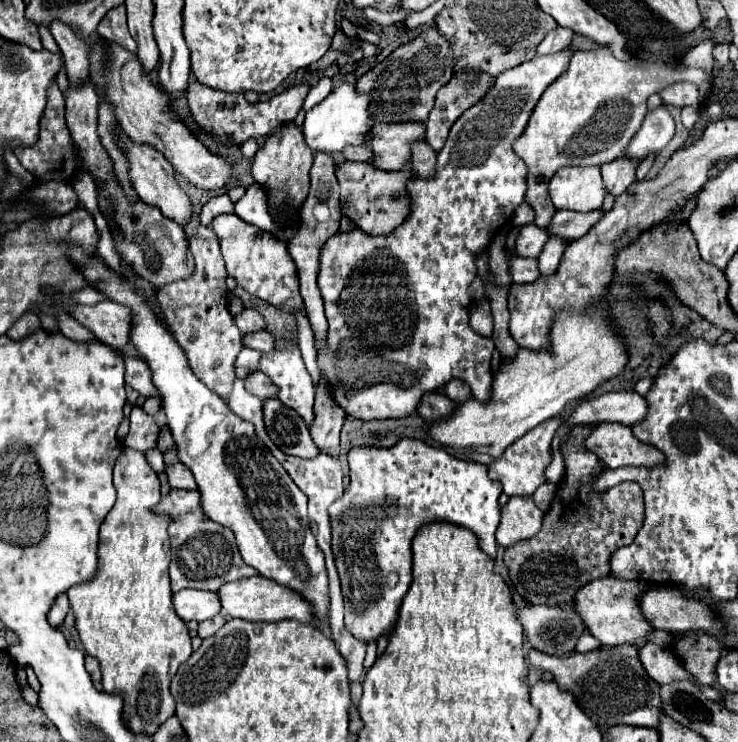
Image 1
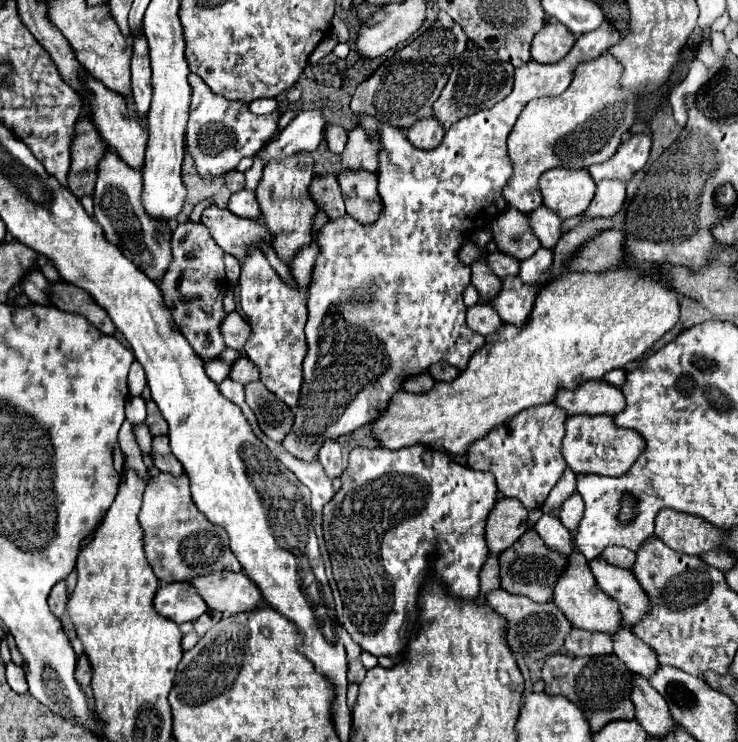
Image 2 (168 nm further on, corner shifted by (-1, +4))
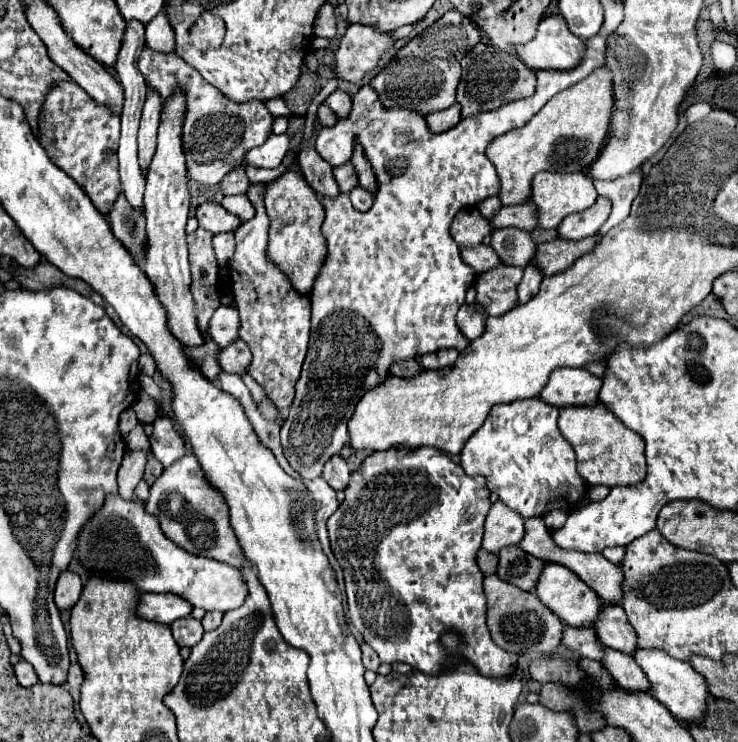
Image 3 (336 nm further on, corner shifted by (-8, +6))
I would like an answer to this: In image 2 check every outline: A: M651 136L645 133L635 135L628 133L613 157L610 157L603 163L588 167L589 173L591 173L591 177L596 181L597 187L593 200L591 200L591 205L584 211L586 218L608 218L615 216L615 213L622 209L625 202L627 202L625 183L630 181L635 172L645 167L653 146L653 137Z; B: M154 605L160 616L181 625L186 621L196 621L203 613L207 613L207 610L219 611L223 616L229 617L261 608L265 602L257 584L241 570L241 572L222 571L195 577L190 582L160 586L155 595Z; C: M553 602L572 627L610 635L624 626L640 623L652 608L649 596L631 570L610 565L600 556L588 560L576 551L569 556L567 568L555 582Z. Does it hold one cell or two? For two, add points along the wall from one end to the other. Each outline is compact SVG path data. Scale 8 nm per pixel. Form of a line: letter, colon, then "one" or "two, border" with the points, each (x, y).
A: two, border (596, 182), (603, 178), (614, 178), (624, 183)
B: two, border (189, 583), (195, 587), (208, 609)
C: two, border (588, 560), (588, 567), (595, 579), (595, 583), (608, 596), (616, 600), (624, 625)

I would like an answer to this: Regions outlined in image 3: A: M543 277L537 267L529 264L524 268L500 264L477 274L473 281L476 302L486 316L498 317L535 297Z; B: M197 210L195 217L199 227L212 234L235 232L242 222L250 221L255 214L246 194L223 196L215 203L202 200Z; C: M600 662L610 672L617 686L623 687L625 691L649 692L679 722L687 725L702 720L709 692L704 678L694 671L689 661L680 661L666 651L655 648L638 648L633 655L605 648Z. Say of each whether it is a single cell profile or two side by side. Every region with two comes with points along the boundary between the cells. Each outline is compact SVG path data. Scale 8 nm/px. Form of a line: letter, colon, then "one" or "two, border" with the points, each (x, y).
A: two, border (523, 268), (523, 274), (516, 288), (517, 304)
B: two, border (219, 199), (219, 202), (230, 213), (235, 214), (242, 221)
C: two, border (633, 655), (633, 659), (647, 679), (649, 691)

